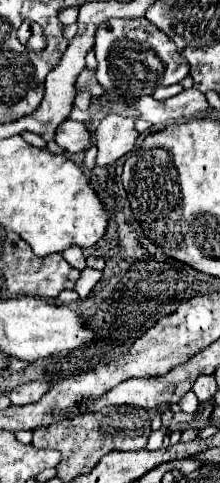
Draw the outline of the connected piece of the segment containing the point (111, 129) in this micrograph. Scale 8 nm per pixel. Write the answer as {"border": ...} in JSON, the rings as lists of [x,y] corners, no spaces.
{"border":[[[108,114],[96,128],[96,166],[108,166],[128,154],[134,148],[136,138],[138,132],[134,128],[134,118]]]}

